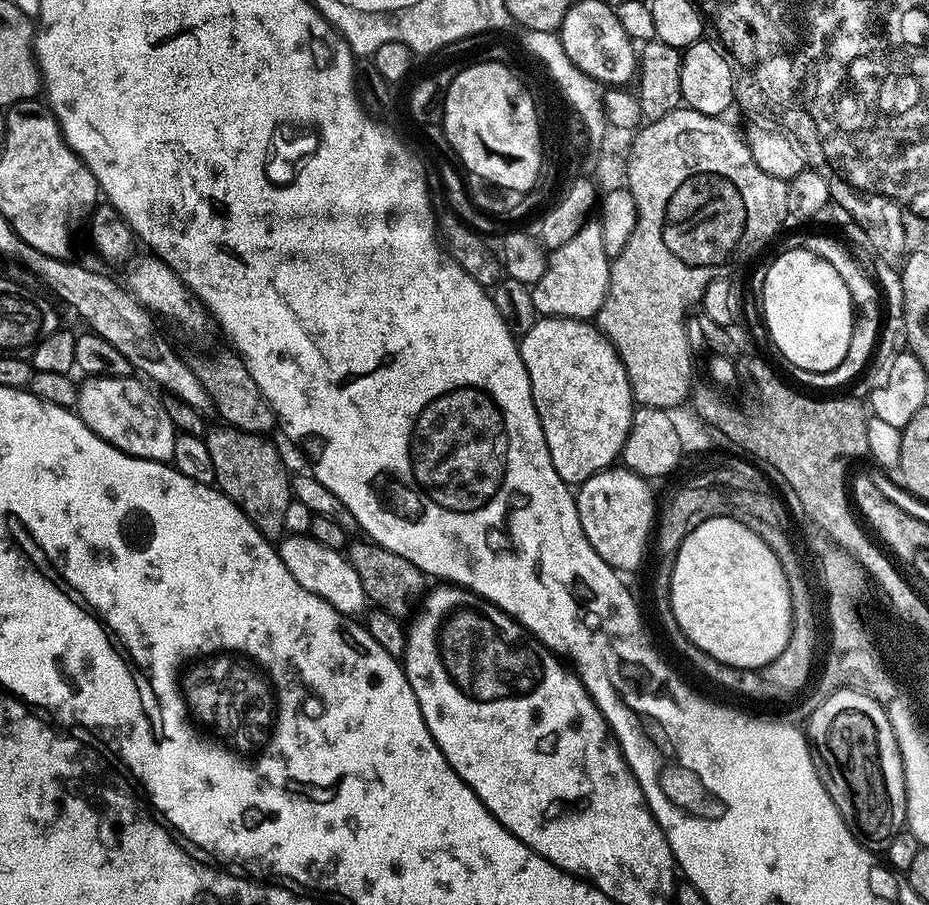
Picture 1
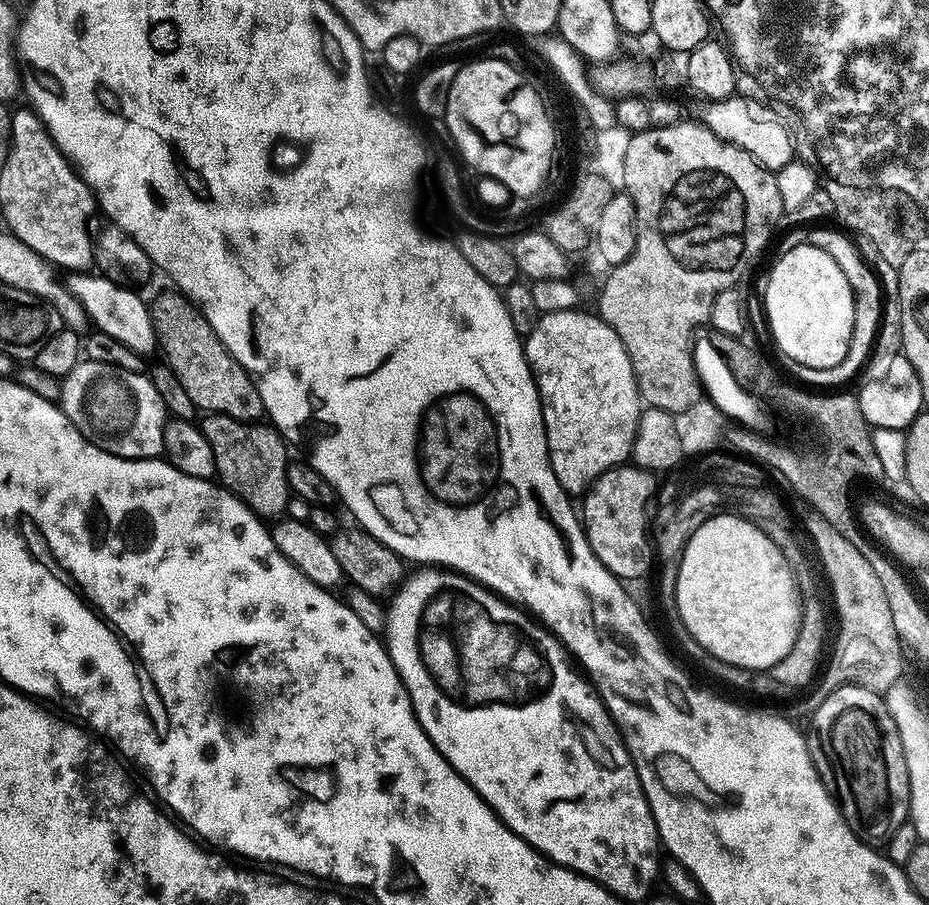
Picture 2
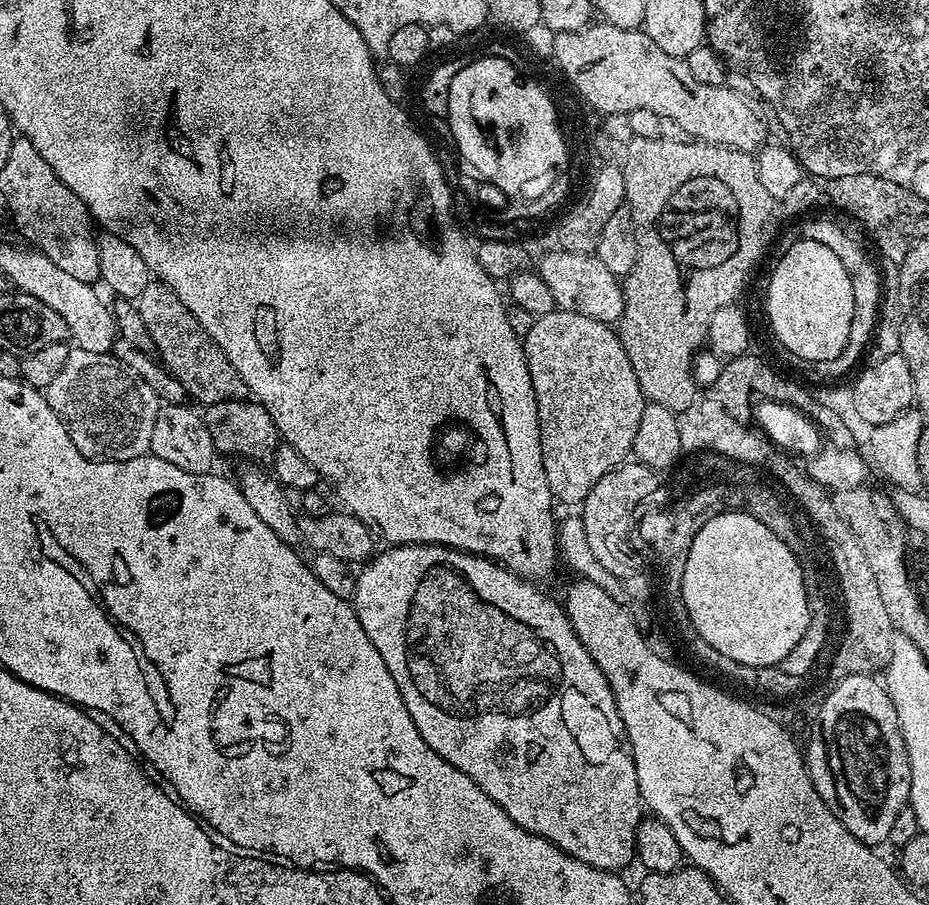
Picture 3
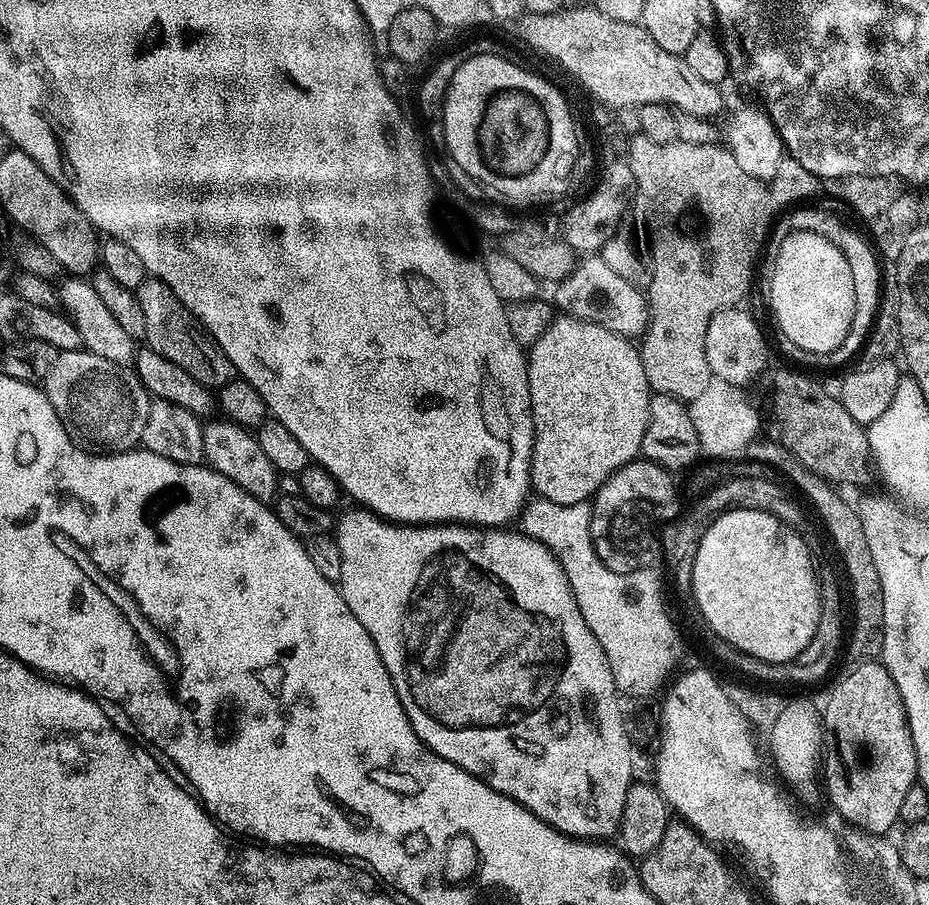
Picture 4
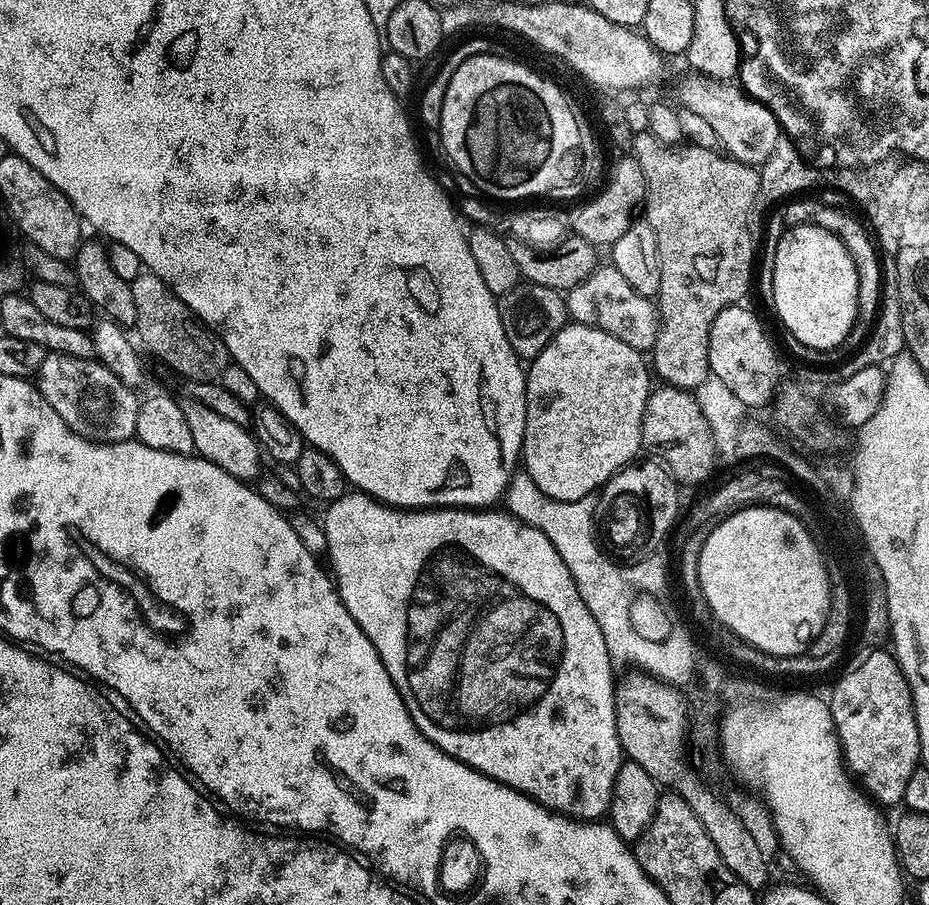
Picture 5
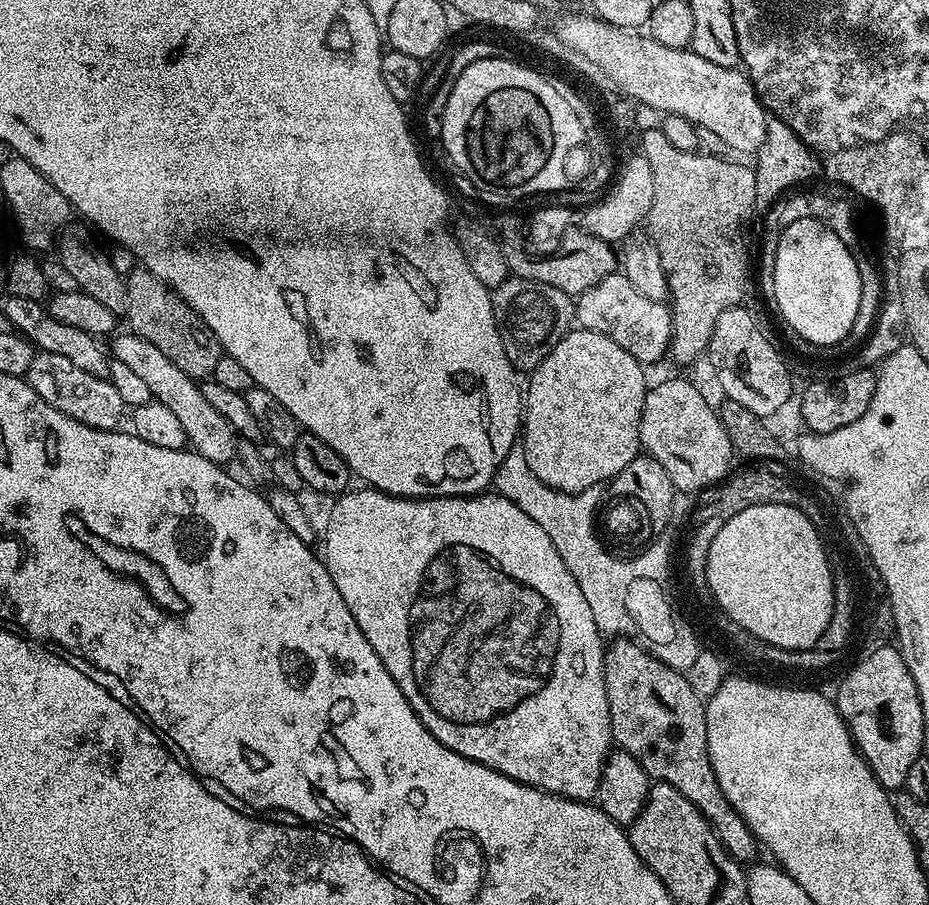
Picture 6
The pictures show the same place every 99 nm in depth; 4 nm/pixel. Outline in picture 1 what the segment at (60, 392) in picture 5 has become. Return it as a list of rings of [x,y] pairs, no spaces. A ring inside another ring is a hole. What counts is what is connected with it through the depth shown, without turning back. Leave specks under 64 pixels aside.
[[[135,375],[89,376],[83,382],[85,384],[81,383],[78,388],[75,411],[80,420],[94,430],[94,434],[127,456],[157,460],[160,464],[171,461],[178,431],[164,409],[163,399],[156,397],[143,379]]]

